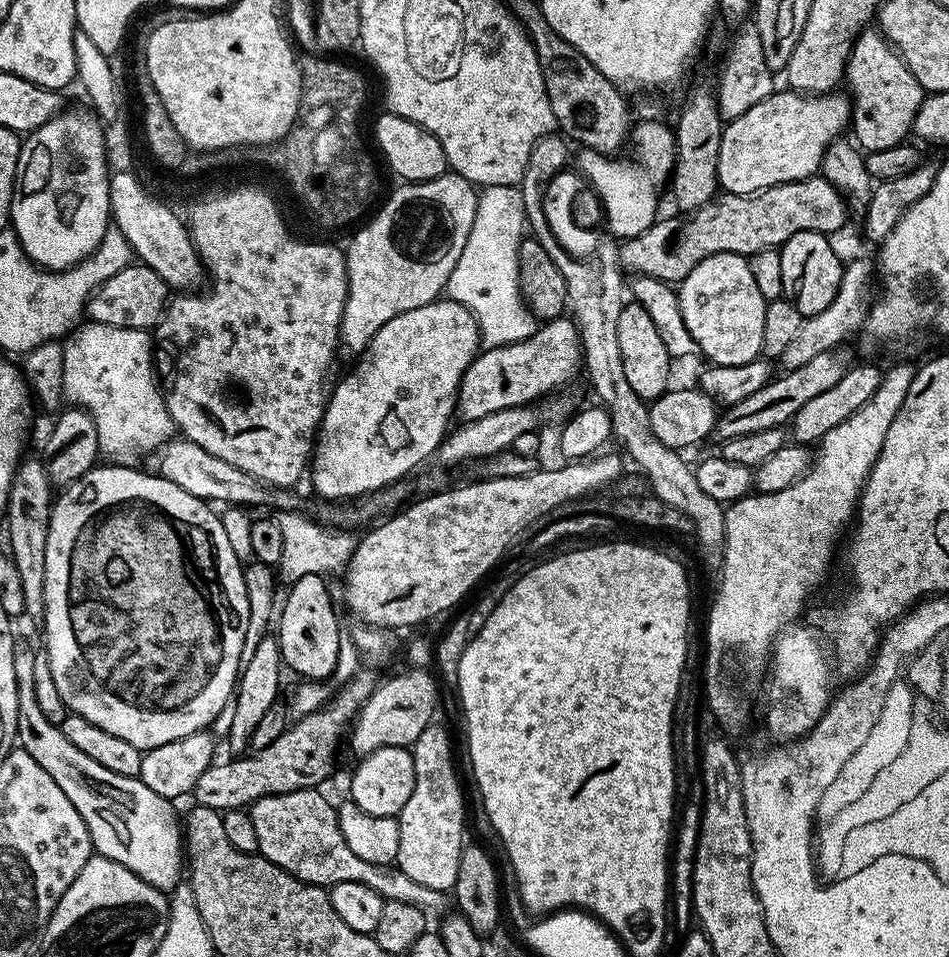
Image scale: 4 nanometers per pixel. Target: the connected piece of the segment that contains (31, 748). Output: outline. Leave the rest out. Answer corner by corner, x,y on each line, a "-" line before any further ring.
17,639
12,646
14,654
14,678
18,688
18,722
16,723
17,743
30,758
38,762
38,766
58,783
62,792
75,810
81,814
86,828
90,832
93,849
101,856
126,866
132,873
138,874
148,885
154,886
161,892
168,894
181,883
184,874
184,844
182,841
182,826
180,816
177,816
173,801
162,798
146,786
139,777
115,774
106,769
100,762
78,749
64,734
59,725
49,721
39,709
38,700
34,693
34,658
37,651
26,641

